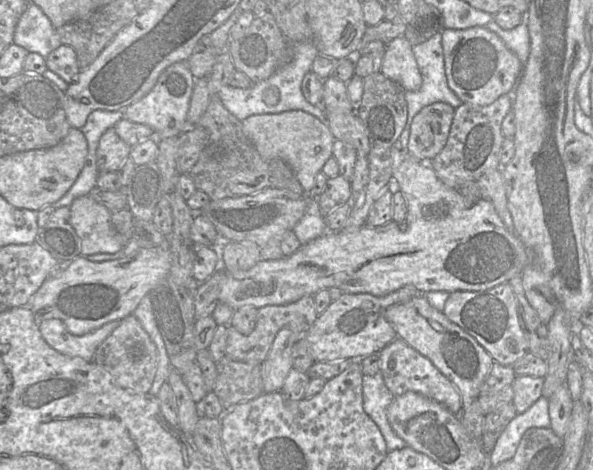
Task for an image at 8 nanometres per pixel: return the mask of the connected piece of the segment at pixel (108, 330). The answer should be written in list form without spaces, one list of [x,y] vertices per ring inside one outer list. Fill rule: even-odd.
[[[59,319],[39,320],[39,330],[47,344],[56,351],[77,356],[92,362],[99,345],[119,326],[120,321],[109,322],[102,327],[83,334],[70,333]]]

